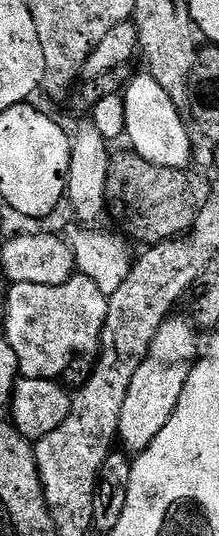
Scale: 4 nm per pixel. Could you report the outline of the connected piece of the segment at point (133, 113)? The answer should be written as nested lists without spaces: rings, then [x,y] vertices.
[[[138,73],[138,77],[123,90],[126,109],[124,136],[133,144],[130,145],[132,152],[159,167],[188,170],[189,161],[191,165],[195,157],[195,141],[189,138],[189,131],[181,119],[182,112],[149,73]]]

